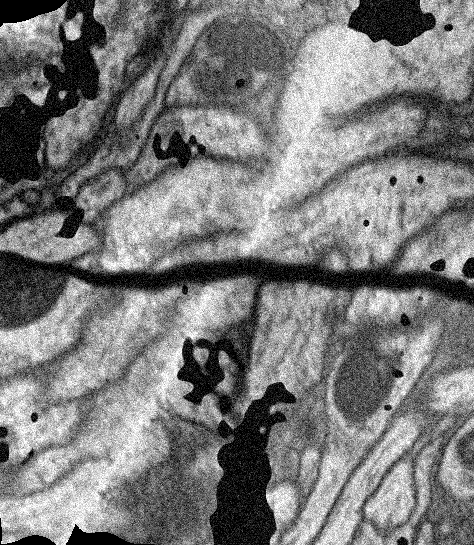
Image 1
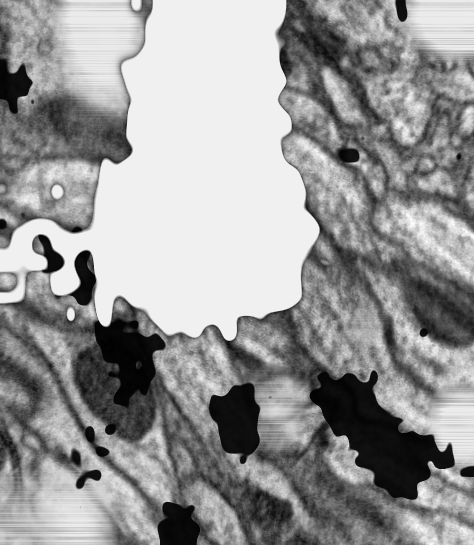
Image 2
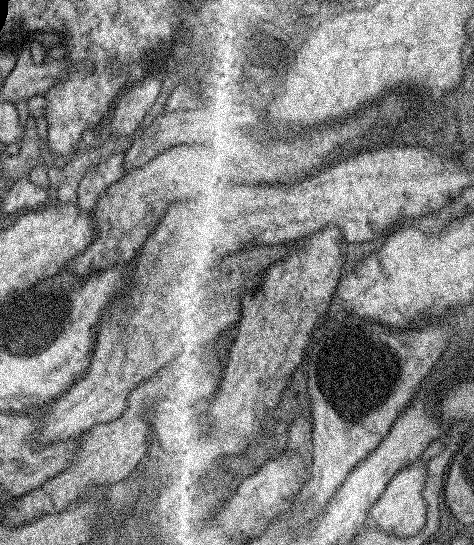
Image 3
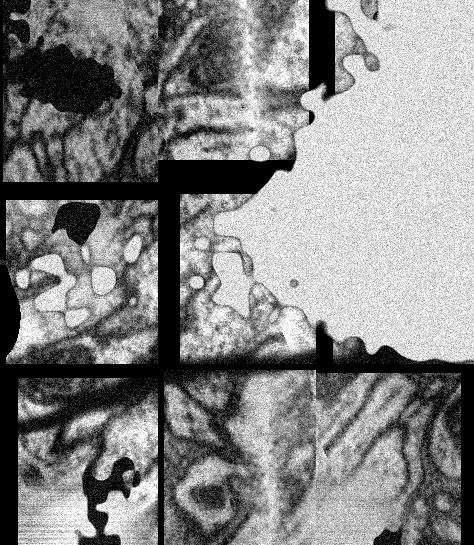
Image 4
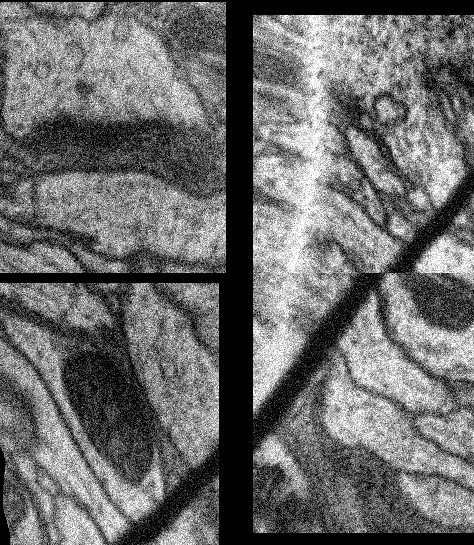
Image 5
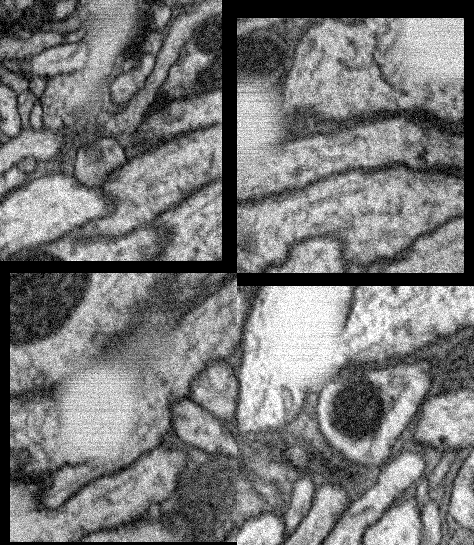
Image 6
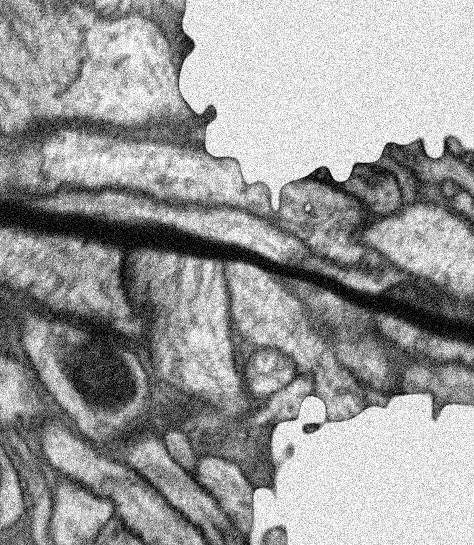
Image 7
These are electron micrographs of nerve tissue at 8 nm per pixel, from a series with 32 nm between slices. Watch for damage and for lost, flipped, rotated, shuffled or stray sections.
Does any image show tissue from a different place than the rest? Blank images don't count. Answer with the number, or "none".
none

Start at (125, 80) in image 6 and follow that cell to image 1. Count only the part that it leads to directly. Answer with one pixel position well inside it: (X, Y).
(131, 105)

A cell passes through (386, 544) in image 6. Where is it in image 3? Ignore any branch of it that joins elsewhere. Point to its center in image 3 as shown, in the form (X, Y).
(403, 511)

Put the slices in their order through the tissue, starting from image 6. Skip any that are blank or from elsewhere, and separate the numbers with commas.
6, 7, 1, 4, 3, 2, 5

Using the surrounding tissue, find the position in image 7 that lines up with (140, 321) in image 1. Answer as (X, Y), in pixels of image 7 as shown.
(327, 316)

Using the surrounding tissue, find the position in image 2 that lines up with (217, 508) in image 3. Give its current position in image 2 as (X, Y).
(250, 532)

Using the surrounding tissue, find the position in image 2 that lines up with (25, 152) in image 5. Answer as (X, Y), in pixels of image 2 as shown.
(31, 136)

